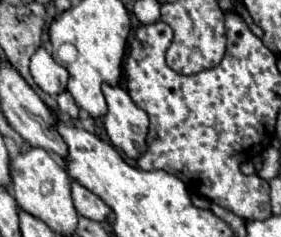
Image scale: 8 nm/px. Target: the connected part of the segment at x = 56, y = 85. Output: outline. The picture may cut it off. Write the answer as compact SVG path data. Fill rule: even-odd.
M39 48L33 54L31 76L33 76L35 84L51 96L57 96L67 90L67 78L69 78L67 70L61 64L57 64L45 48Z

